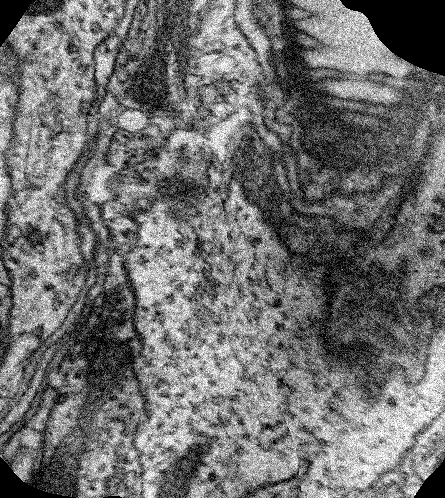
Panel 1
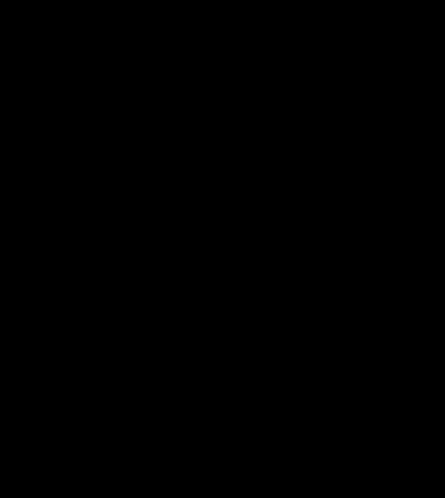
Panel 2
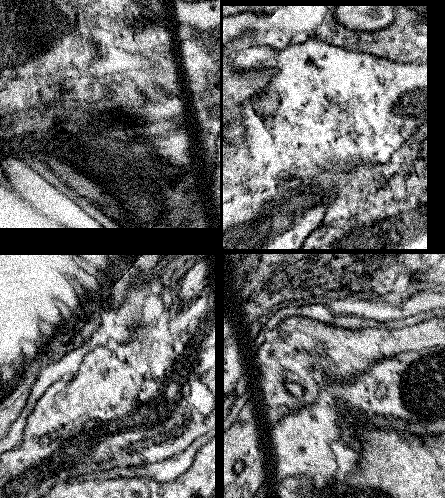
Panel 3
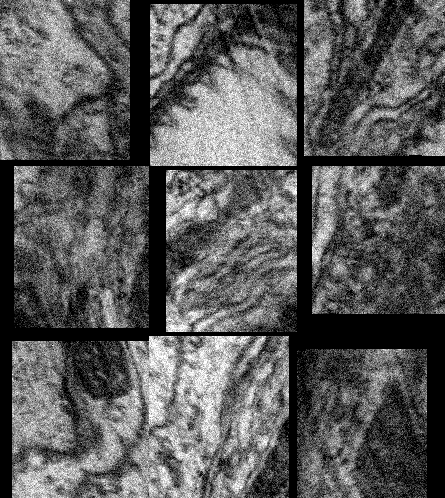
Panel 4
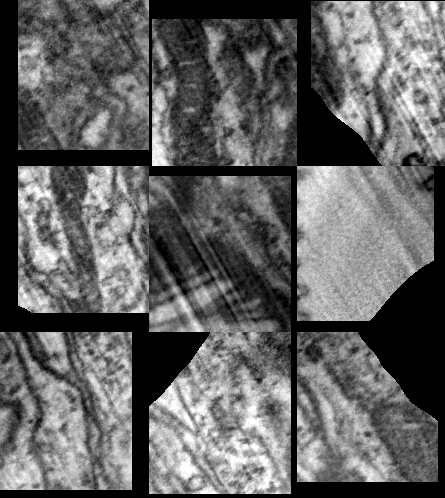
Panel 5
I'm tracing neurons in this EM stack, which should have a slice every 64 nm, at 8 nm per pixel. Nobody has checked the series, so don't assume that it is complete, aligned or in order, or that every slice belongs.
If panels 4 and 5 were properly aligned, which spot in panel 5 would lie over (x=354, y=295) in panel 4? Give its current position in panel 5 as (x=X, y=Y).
(x=117, y=366)

